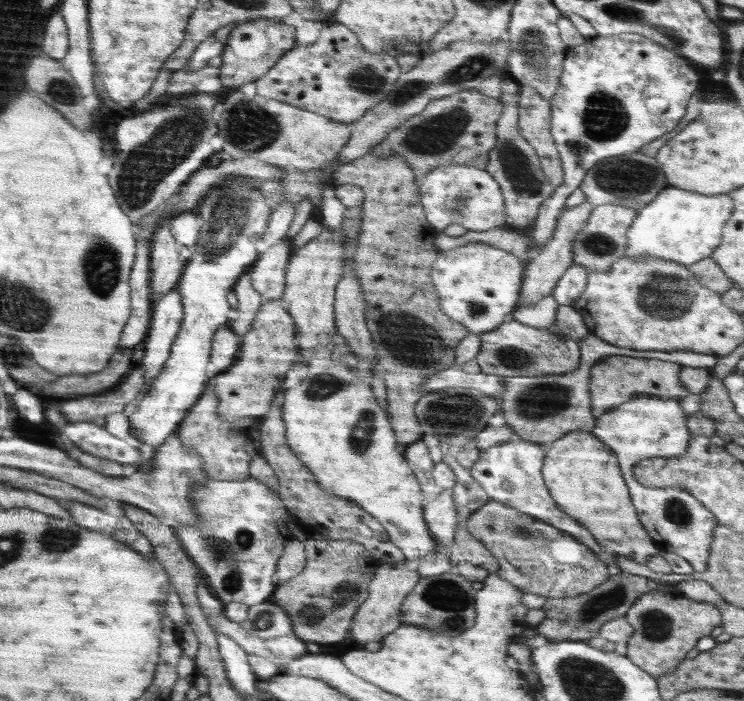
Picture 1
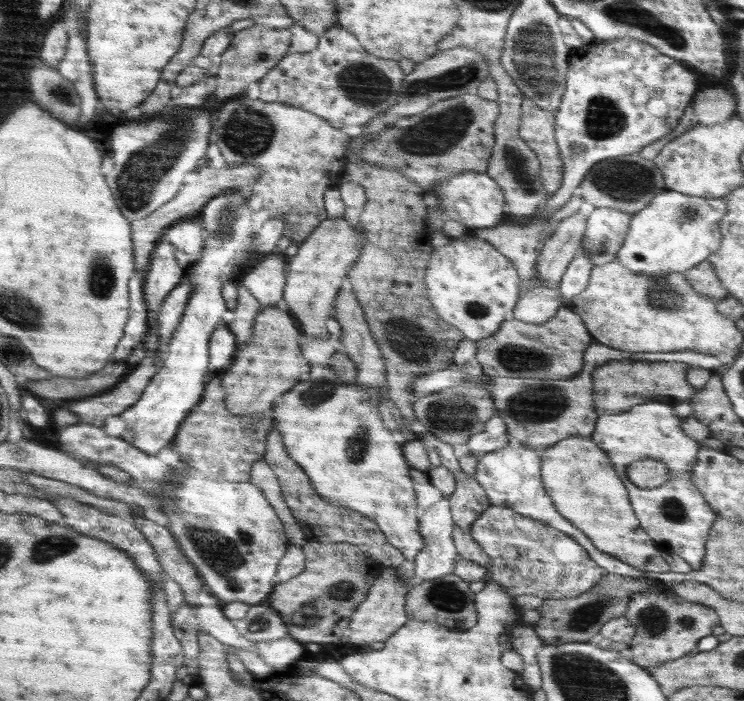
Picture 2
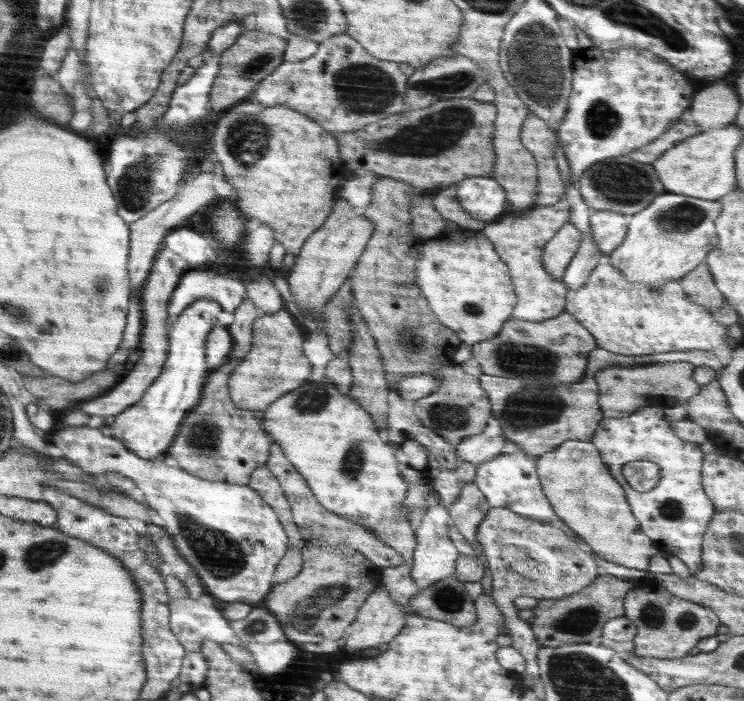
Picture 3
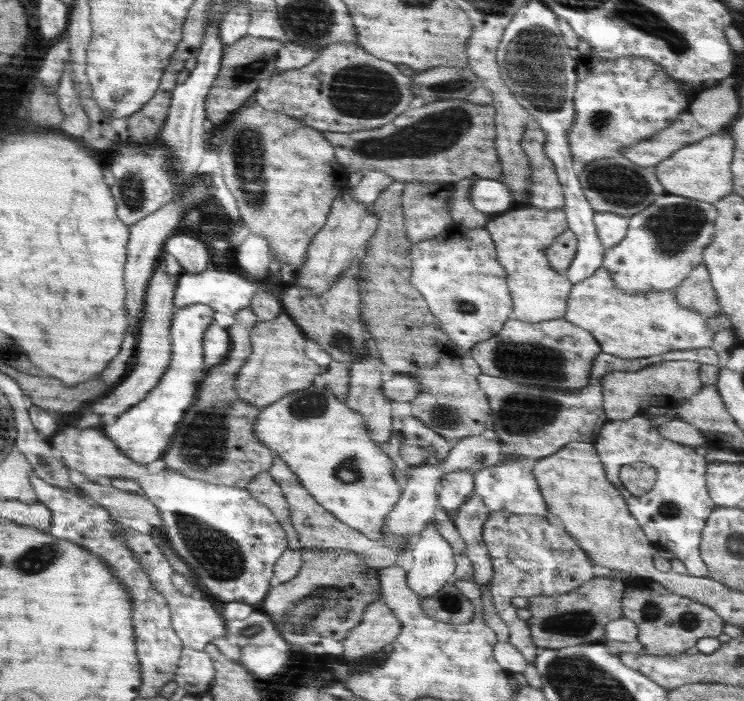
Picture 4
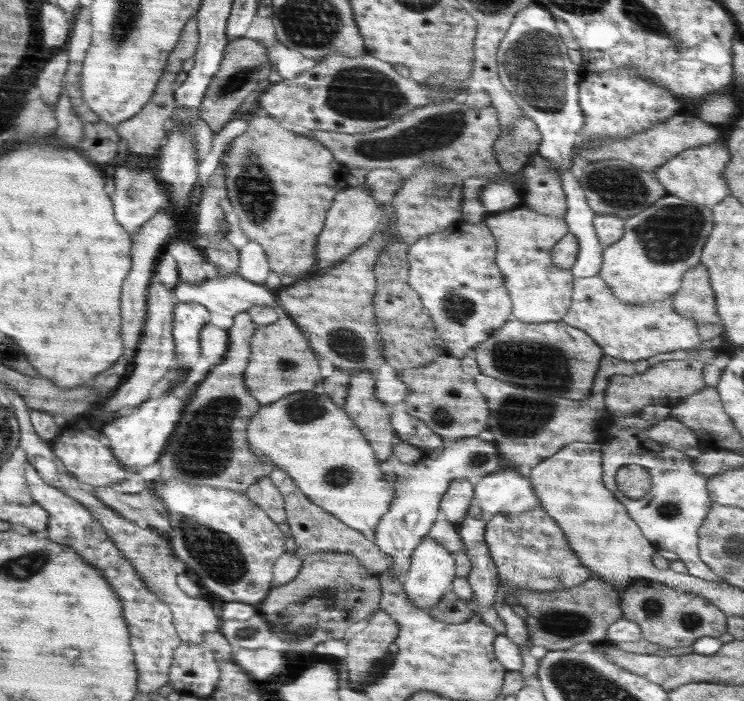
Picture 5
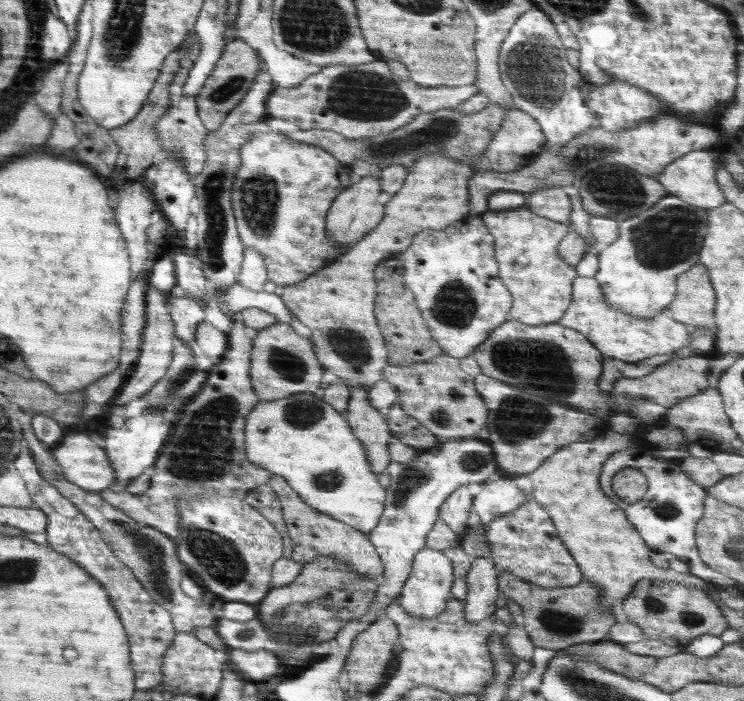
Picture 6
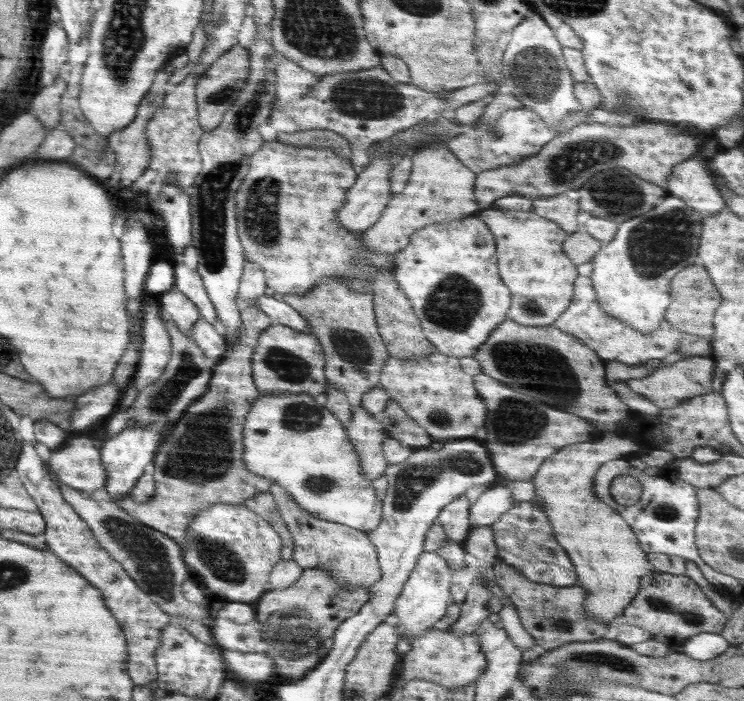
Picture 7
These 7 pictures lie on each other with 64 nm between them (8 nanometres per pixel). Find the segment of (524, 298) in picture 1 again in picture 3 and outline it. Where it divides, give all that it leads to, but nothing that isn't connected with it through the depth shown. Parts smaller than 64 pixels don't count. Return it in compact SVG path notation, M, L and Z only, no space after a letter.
M568 220L544 246L543 265L546 272L555 278L563 278L572 257L580 246L580 232Z

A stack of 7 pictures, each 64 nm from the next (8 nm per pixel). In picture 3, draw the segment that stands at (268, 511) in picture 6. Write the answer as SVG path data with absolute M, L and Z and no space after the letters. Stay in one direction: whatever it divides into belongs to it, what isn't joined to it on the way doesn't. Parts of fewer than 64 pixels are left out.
M260 466L260 468L256 468L252 472L247 485L254 488L262 496L262 500L277 514L278 520L287 534L289 547L301 550L306 545L304 538L294 524L293 514L282 487L279 485L277 478L268 470L268 467Z

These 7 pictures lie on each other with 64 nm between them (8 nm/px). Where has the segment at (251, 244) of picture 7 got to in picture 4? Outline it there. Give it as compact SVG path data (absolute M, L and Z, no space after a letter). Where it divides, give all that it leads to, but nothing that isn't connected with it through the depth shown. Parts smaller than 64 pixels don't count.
M258 103L238 108L232 112L230 120L216 131L223 131L223 136L224 132L233 132L224 138L219 158L224 182L236 198L244 226L248 226L252 234L264 236L271 256L278 256L280 267L288 264L293 272L302 269L308 258L308 246L314 234L324 226L334 199L351 184L348 180L350 172L336 160L334 148L322 131L304 126L300 120L282 112L270 112Z

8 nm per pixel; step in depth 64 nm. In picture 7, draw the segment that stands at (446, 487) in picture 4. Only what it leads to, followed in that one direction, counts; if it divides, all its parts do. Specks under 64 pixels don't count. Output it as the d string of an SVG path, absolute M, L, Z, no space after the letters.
M466 494L454 498L450 504L446 504L440 511L436 524L440 524L448 536L448 541L458 544L463 548L463 544L470 534L471 527L468 521L470 516L470 502Z

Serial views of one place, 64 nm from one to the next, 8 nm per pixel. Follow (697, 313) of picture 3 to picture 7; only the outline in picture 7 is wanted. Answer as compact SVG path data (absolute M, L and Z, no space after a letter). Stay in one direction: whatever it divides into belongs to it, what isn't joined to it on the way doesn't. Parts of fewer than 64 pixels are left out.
M579 276L574 282L574 296L566 311L554 321L553 328L567 333L580 340L587 348L595 352L604 362L616 361L628 366L639 367L648 364L650 360L666 358L676 351L682 333L672 329L664 320L652 336L638 333L632 326L622 324L622 320L608 317L597 304L596 294L591 284L591 279Z

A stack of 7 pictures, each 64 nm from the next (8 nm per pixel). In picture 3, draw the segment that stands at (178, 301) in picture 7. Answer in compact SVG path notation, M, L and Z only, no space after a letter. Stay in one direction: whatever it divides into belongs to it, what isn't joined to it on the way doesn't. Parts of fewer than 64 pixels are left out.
M199 299L180 313L170 327L168 358L160 376L156 376L135 405L118 414L112 423L112 437L120 440L130 452L144 460L153 460L166 453L173 443L180 423L202 395L202 387L210 372L206 366L206 338L222 313L219 303Z

